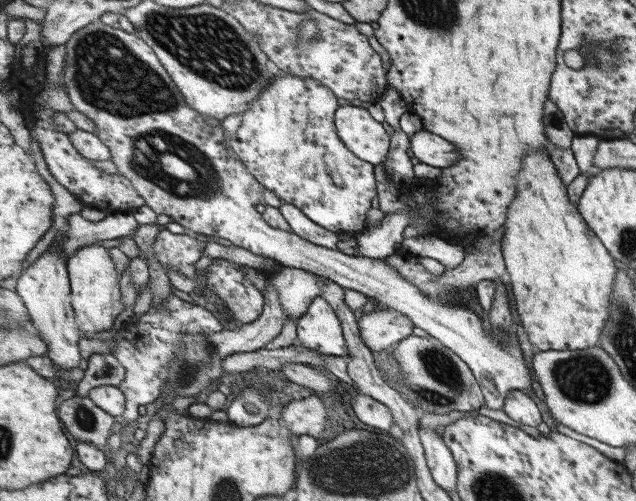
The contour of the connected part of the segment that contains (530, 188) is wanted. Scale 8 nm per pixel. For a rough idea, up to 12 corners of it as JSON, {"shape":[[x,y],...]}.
{"shape":[[547,148],[502,254],[536,351],[599,345],[617,267]]}

